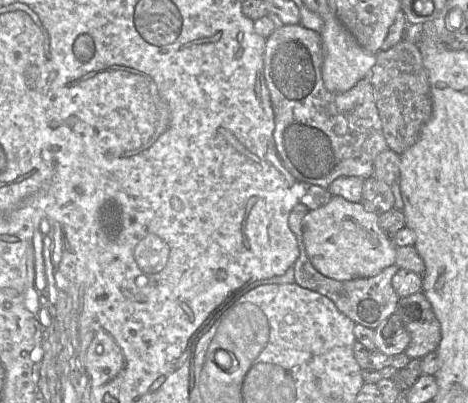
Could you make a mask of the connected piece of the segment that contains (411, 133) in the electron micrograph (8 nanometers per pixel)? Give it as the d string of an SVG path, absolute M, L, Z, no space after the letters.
M402 40L389 50L378 52L369 77L374 89L375 102L387 146L398 155L401 155L416 143L422 128L432 116L429 77L418 46L412 42Z

